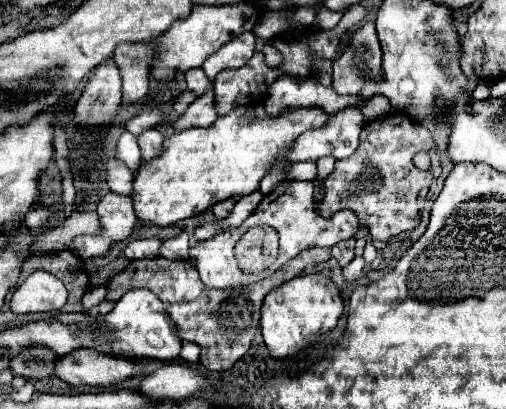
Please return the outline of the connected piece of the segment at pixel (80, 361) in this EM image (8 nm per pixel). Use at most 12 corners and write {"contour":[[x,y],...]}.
{"contour":[[91,349],[71,351],[55,375],[73,387],[111,387],[141,363]]}

